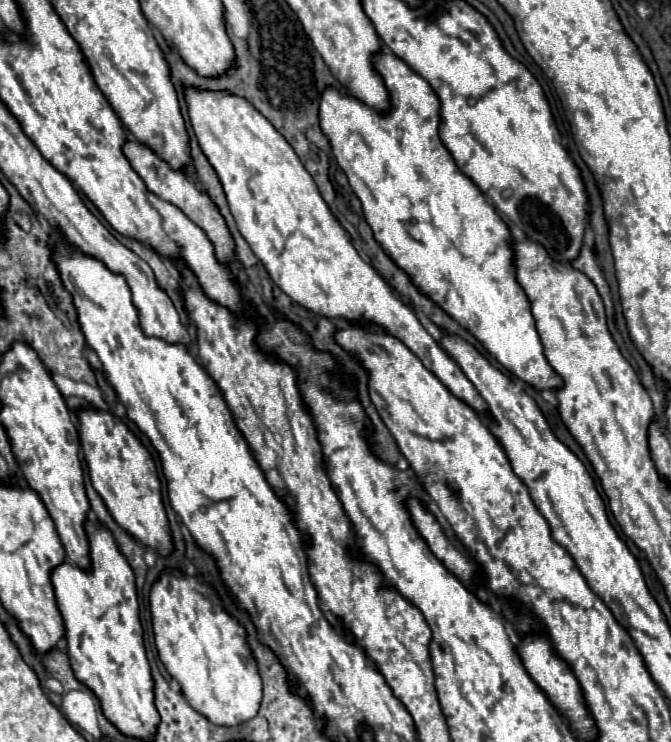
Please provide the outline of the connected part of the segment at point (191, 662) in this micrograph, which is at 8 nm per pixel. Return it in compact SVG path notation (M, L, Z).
M163 572L149 600L159 658L179 682L191 708L215 726L237 726L251 720L261 704L261 676L247 648L243 626L223 610L209 584L195 576Z

